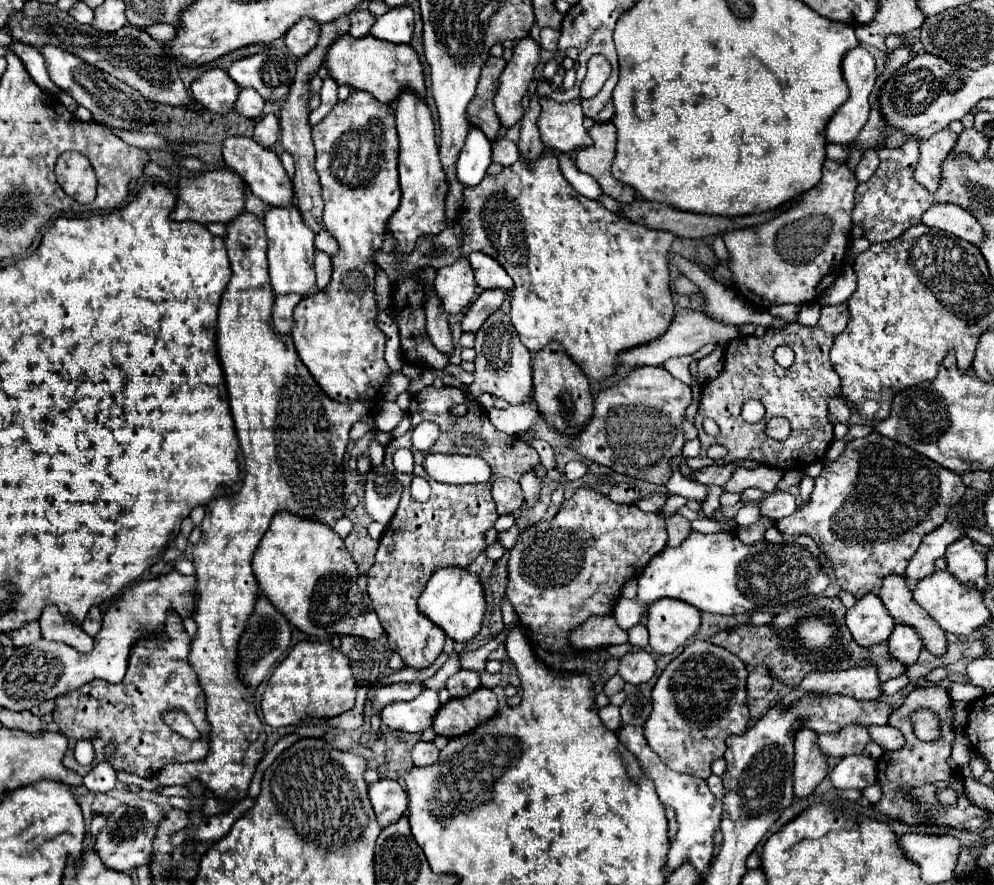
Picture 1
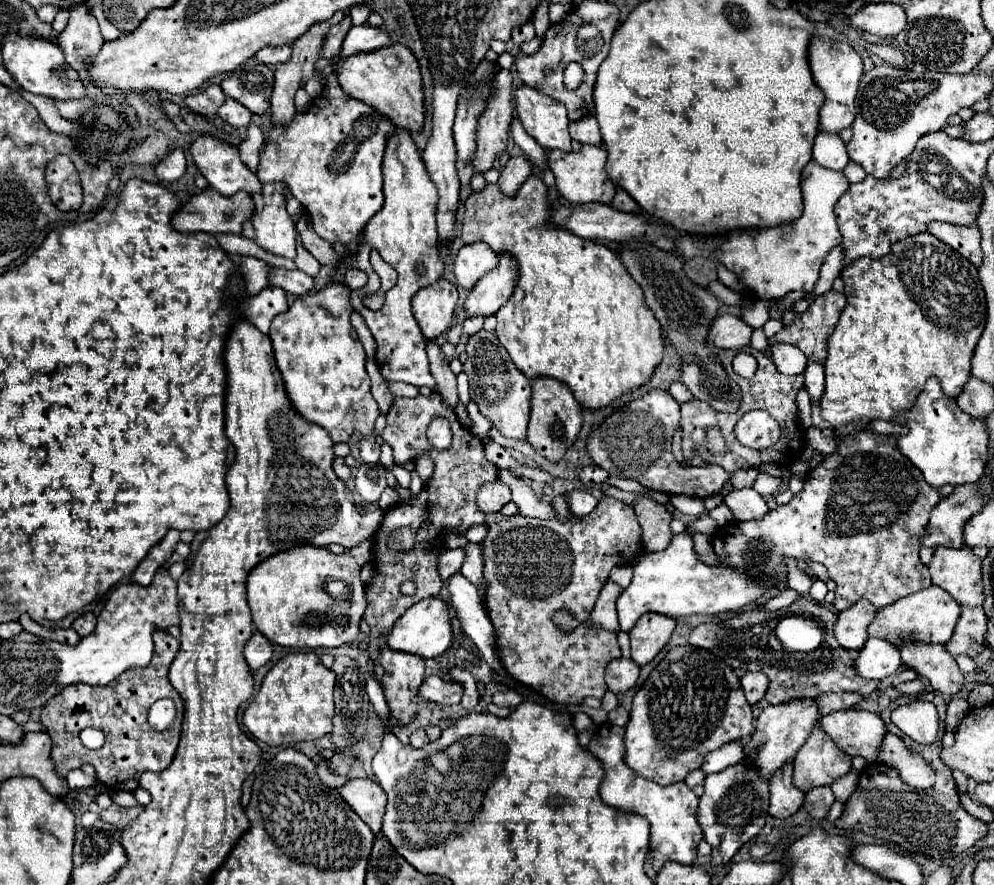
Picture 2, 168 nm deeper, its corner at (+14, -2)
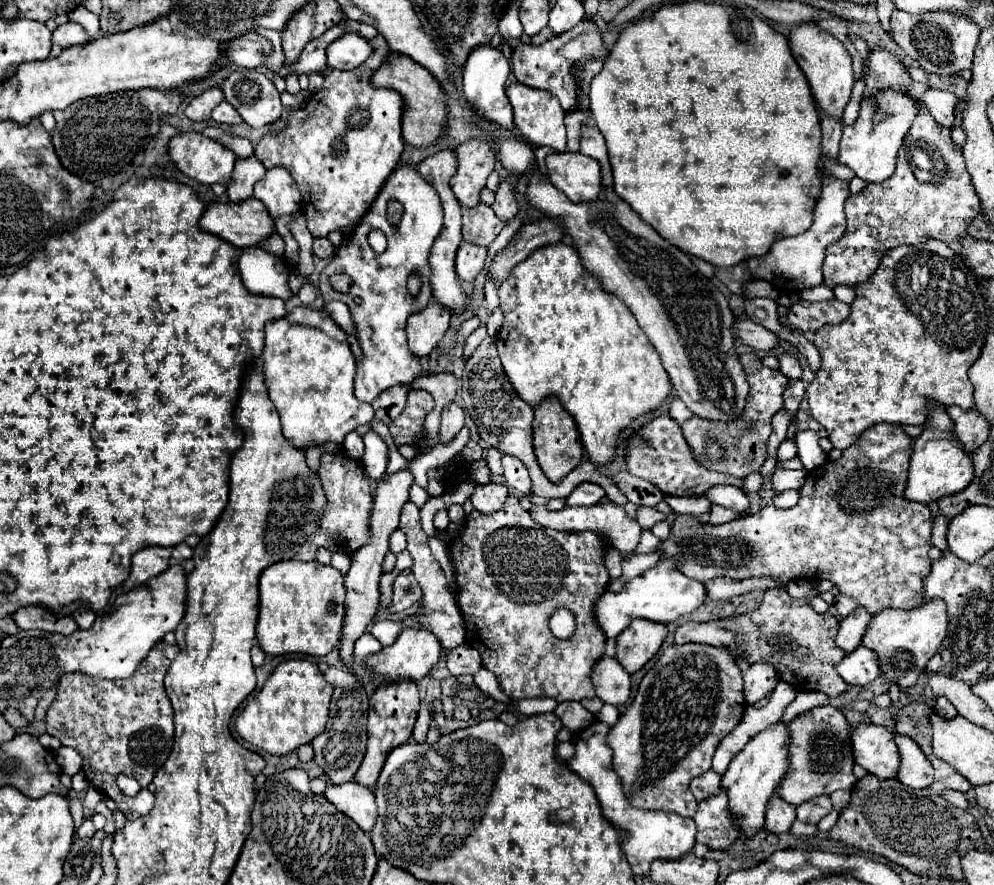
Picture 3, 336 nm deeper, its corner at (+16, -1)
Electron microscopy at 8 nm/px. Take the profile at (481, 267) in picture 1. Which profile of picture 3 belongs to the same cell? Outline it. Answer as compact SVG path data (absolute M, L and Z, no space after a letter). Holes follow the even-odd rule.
M462 241L458 247L458 255L456 255L458 277L462 281L474 281L476 275L480 273L480 269L484 267L486 253L488 253L486 247L478 247L478 245Z

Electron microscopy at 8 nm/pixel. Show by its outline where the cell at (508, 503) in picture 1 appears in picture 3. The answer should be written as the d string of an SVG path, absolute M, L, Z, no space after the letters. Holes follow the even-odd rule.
M486 483L486 485L476 485L470 503L474 505L476 511L492 515L496 513L508 497L508 487L502 483Z

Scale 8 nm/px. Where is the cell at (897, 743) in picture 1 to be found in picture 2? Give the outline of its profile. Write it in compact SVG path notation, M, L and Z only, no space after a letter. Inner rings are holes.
M886 734L882 738L882 744L878 748L878 760L894 766L902 780L914 788L930 788L935 783L935 772L929 764L920 756L910 750L906 750L904 742L900 738L894 738L894 734Z

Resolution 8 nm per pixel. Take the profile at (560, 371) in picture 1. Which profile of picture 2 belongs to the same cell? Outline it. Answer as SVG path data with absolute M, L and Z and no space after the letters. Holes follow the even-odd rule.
M536 376L532 378L532 400L530 400L530 422L526 440L548 460L560 460L564 452L574 444L582 428L582 406L566 384L556 378Z

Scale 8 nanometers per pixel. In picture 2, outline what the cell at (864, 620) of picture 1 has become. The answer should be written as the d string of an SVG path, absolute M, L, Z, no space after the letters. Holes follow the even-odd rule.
M858 600L848 610L842 610L834 624L834 634L840 646L848 650L860 650L868 640L868 626L874 618L876 608L866 600Z

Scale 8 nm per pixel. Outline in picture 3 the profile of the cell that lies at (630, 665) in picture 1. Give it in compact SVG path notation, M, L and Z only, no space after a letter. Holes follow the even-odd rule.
M602 655L600 661L596 661L592 671L592 685L596 689L596 697L614 707L624 705L630 697L630 675L614 657Z

